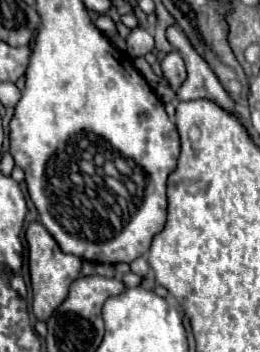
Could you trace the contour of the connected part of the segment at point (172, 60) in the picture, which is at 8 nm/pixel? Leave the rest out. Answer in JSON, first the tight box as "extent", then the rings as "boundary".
{"extent":[161,51,187,89],"boundary":[[[177,51],[167,53],[167,57],[161,61],[161,69],[163,69],[163,75],[167,77],[167,81],[171,83],[173,89],[177,89],[187,77],[187,69],[185,69],[183,57]]]}

